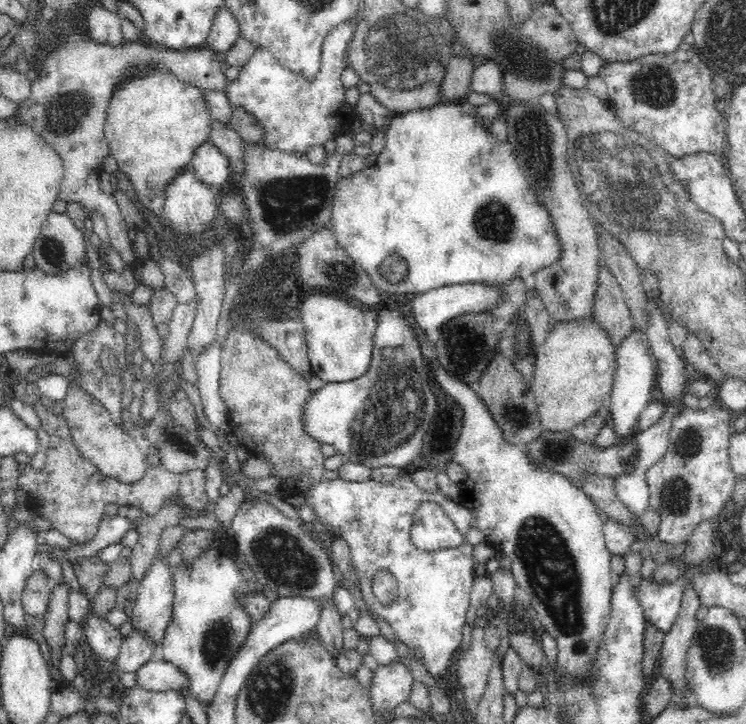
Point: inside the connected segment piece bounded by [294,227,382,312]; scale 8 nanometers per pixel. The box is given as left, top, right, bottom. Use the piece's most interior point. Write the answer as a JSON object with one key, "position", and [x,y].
{"position":[323,262]}

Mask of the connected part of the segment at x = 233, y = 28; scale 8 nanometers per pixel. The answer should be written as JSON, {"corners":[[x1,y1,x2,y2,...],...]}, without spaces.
{"corners":[[227,7,217,13,216,22,210,28,209,38,205,47,212,49,217,54,224,54,234,46,241,37,238,21,231,15]]}

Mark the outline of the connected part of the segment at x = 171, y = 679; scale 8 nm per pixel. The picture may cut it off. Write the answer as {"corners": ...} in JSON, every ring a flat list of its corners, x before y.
{"corners":[[148,661,138,667,136,685,153,692,184,691,189,689,190,679,186,673,168,661]]}

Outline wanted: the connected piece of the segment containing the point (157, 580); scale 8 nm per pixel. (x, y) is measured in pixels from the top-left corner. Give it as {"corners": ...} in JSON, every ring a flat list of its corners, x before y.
{"corners":[[156,557,154,563,150,565,150,570,144,574,142,582,138,584,137,599,133,607,133,615,130,618,133,630,143,631,143,635,151,640,152,644,158,645,165,637,165,630,173,615,172,567,166,564,163,559]]}

